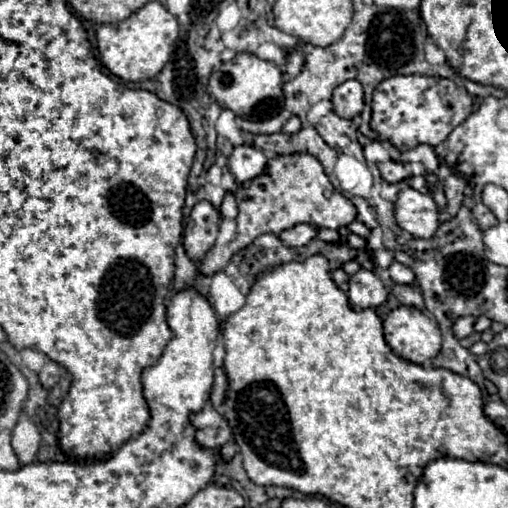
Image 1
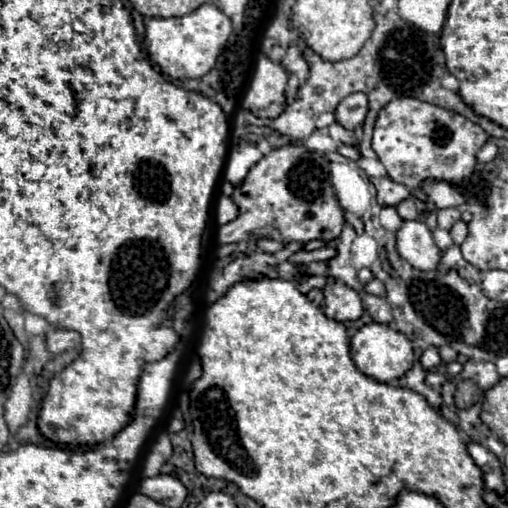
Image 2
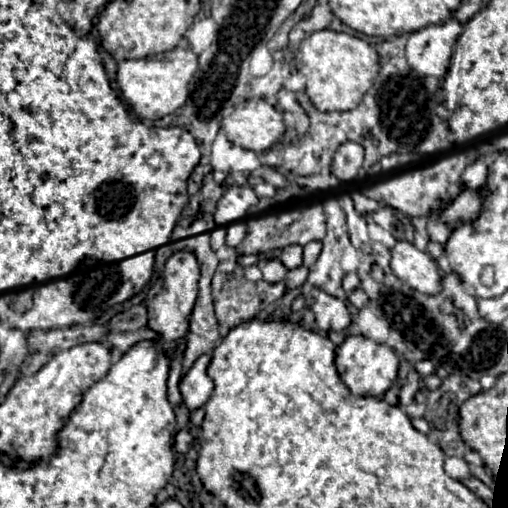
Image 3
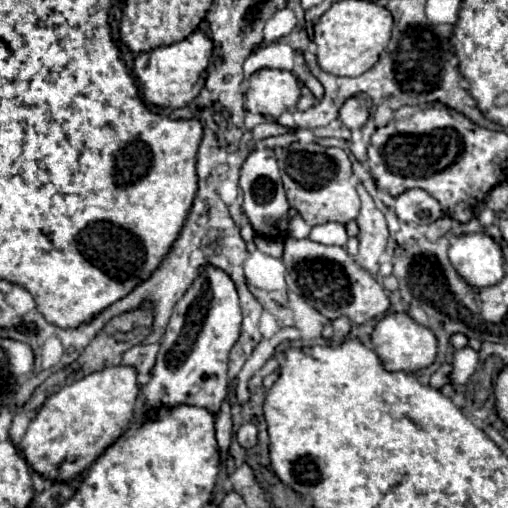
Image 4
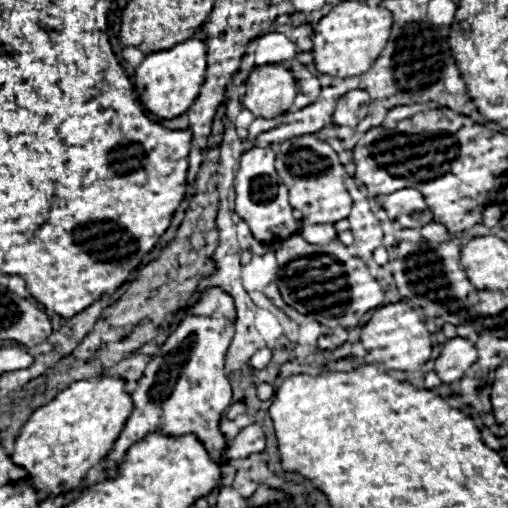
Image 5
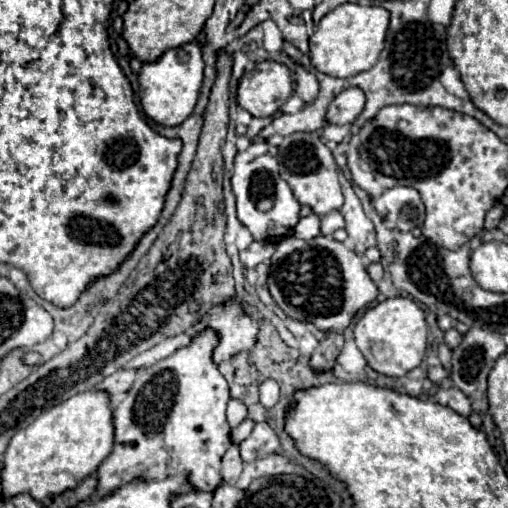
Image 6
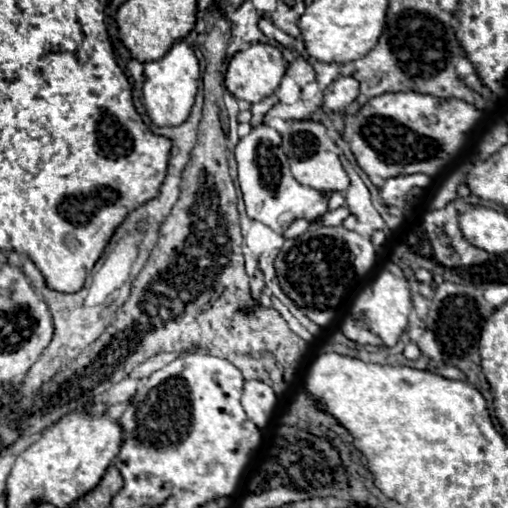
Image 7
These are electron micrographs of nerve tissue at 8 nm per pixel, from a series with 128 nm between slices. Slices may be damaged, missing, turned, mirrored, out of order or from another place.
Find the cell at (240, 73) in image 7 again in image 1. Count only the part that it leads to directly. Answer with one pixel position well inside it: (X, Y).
(253, 88)

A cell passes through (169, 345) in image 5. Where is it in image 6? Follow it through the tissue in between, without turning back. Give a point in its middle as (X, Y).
(174, 417)

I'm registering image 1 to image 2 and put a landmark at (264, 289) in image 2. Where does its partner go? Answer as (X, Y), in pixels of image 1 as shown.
(289, 286)

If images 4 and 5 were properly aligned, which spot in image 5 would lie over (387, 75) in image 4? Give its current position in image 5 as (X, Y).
(387, 75)

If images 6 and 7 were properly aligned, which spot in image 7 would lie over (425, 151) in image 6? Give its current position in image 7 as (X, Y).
(441, 140)

